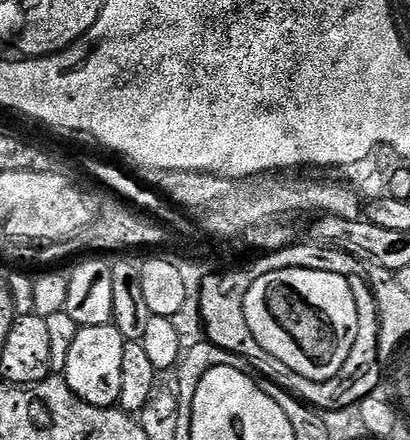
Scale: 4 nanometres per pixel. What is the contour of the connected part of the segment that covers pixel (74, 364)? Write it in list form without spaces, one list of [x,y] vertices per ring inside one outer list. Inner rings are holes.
[[[81,326],[77,329],[70,354],[66,356],[66,368],[62,375],[71,388],[86,404],[115,407],[122,390],[122,352],[126,339],[118,328],[106,326]]]

